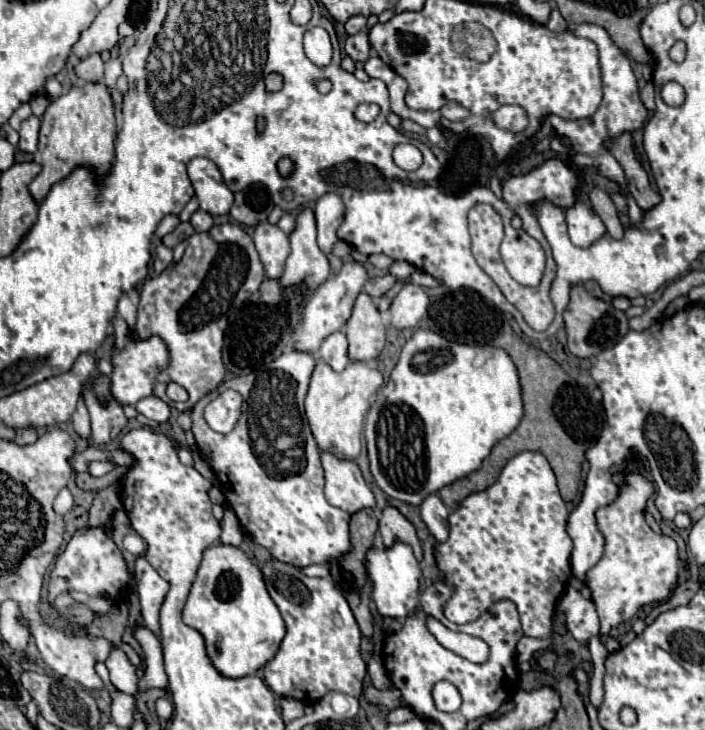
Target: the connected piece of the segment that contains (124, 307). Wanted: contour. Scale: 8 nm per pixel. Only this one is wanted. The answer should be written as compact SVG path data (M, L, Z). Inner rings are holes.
M123 293L118 301L117 315L126 321L129 329L136 324L136 311L137 304L131 300L129 293Z

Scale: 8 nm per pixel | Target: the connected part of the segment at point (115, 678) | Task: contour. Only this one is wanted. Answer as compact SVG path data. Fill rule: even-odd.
M108 658L106 667L110 673L110 681L122 693L135 695L138 691L138 673L136 667L127 658Z

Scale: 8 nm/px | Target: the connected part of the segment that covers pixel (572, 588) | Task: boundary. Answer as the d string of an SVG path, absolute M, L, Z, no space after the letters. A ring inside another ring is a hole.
M576 579L570 581L564 597L558 603L558 609L564 611L568 631L578 643L588 645L590 637L598 635L598 615L594 603L584 599L580 589L576 589Z

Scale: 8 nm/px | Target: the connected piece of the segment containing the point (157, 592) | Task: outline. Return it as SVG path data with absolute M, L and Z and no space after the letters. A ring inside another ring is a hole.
M144 557L136 561L136 583L144 625L160 637L160 607L170 585L156 573L156 569L152 569L152 565L148 565L148 561L144 561Z

